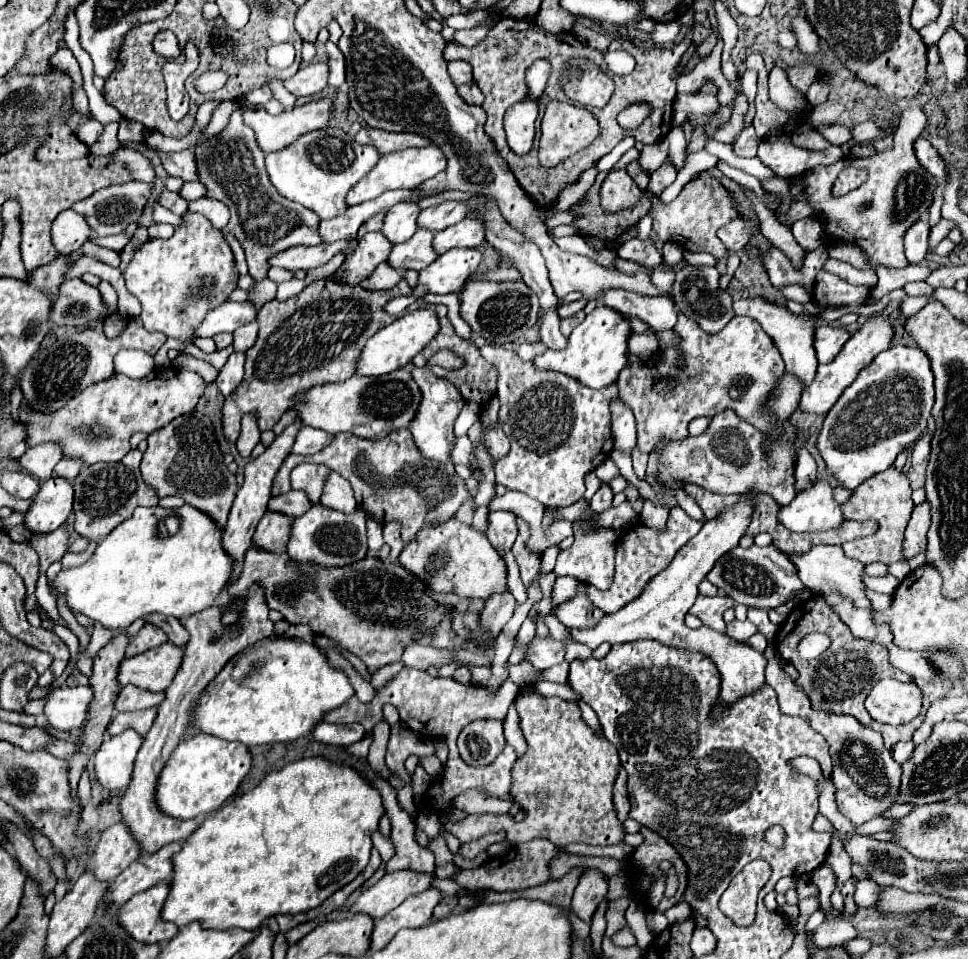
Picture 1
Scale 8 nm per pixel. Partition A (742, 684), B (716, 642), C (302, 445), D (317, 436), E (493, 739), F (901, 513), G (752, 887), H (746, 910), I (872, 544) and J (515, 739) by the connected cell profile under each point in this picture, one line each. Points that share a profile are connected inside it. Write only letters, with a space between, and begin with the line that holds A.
A B
C D
E
F I
G H
J

